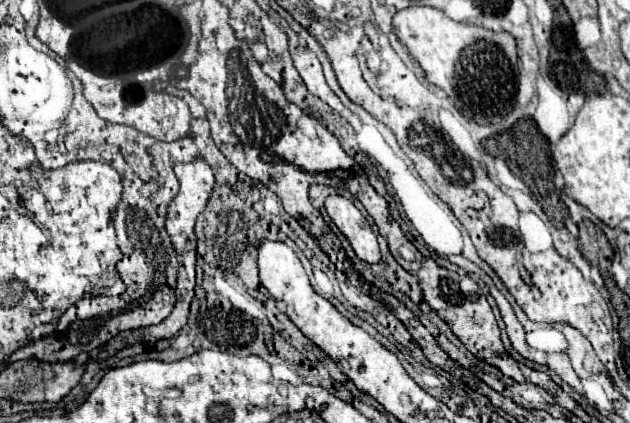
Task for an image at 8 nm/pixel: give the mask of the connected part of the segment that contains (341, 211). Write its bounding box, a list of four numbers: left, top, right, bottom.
[326,195,380,263]

